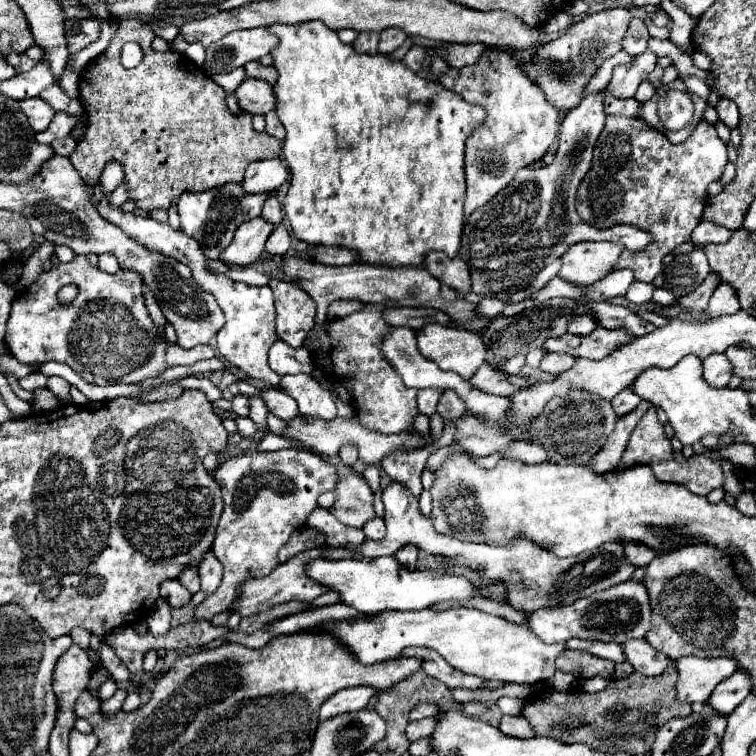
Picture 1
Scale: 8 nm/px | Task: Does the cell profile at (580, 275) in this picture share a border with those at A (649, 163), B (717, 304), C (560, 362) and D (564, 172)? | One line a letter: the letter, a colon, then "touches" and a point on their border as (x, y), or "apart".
A: touches (619, 257)
B: apart
C: apart
D: touches (595, 241)

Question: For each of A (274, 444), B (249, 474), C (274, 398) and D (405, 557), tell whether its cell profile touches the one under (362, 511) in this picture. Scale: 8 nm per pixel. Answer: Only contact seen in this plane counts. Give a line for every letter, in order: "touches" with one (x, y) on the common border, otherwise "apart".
A: apart
B: touches (335, 482)
C: apart
D: apart

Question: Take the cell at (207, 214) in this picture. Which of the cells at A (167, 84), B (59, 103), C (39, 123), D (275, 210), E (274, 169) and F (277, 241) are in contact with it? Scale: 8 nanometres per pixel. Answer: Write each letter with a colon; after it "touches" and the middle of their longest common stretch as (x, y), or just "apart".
A: touches (206, 190)
B: apart
C: apart
D: touches (264, 203)
E: touches (255, 193)
F: apart

